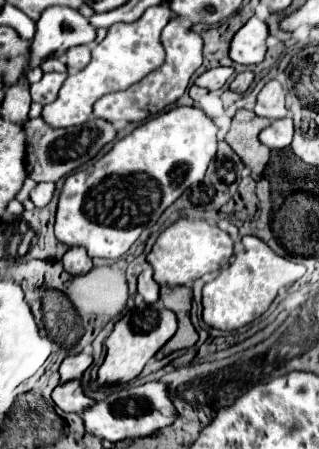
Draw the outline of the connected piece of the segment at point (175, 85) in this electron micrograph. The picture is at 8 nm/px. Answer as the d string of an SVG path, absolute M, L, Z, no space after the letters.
M172 18L166 24L166 28L162 30L162 46L166 50L166 62L158 70L152 70L150 74L146 74L146 78L142 78L134 86L102 96L94 104L92 118L100 118L106 122L120 122L120 120L144 122L146 118L154 116L154 112L160 114L166 106L174 104L184 94L184 90L188 88L190 76L202 64L202 38L196 32L192 32L190 28L184 28L180 18Z

